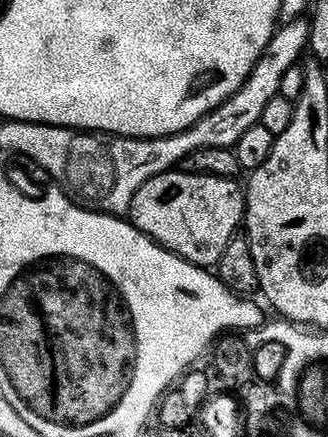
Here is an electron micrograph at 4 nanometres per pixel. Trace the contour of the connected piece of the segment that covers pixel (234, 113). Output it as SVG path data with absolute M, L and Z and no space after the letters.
M299 18L289 24L279 25L273 32L268 45L262 50L260 61L252 67L250 74L242 82L242 86L238 86L238 90L234 90L234 94L230 94L230 98L223 100L214 110L207 112L197 124L191 124L180 132L171 132L169 136L115 136L112 132L85 131L83 136L85 142L88 143L87 207L94 212L107 212L109 216L123 217L127 213L138 186L142 186L142 182L146 182L158 174L169 171L173 166L179 165L184 156L190 154L195 148L232 148L238 142L238 138L242 138L245 130L250 130L250 126L259 124L262 118L262 109L266 107L266 102L270 102L270 98L280 95L282 74L286 74L286 70L294 67L297 61L301 59L300 51L304 52L307 47L307 19Z

